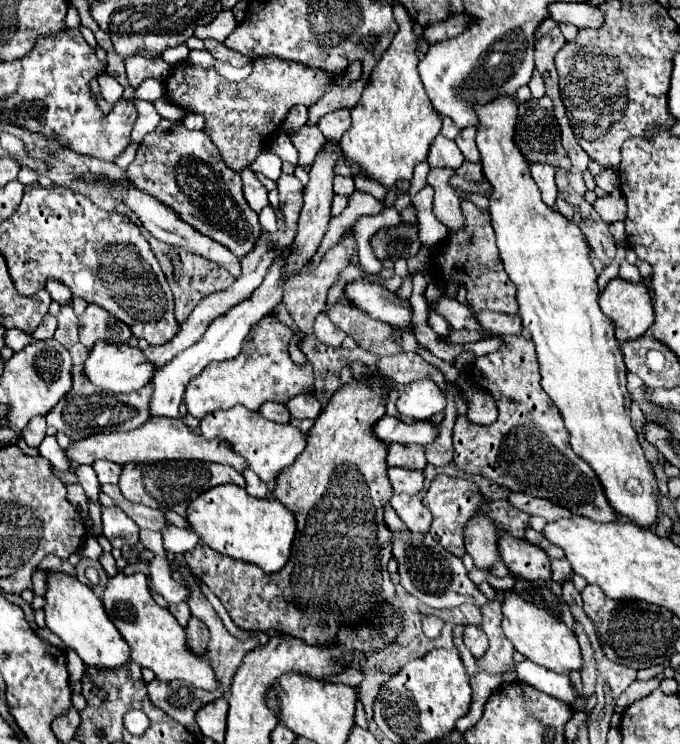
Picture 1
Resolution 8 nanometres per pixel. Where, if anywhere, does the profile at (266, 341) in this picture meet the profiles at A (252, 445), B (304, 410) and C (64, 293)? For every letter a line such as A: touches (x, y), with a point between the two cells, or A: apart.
A: touches (229, 409)
B: touches (296, 395)
C: apart

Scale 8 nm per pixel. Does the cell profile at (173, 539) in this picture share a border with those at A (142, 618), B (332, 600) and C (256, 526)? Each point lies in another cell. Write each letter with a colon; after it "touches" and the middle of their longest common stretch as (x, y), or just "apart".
A: apart
B: touches (193, 549)
C: touches (194, 533)

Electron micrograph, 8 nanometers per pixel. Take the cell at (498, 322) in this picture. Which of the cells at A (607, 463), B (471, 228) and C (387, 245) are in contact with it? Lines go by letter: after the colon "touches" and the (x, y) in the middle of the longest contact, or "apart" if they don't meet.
A: touches (521, 322)
B: touches (497, 312)
C: apart

